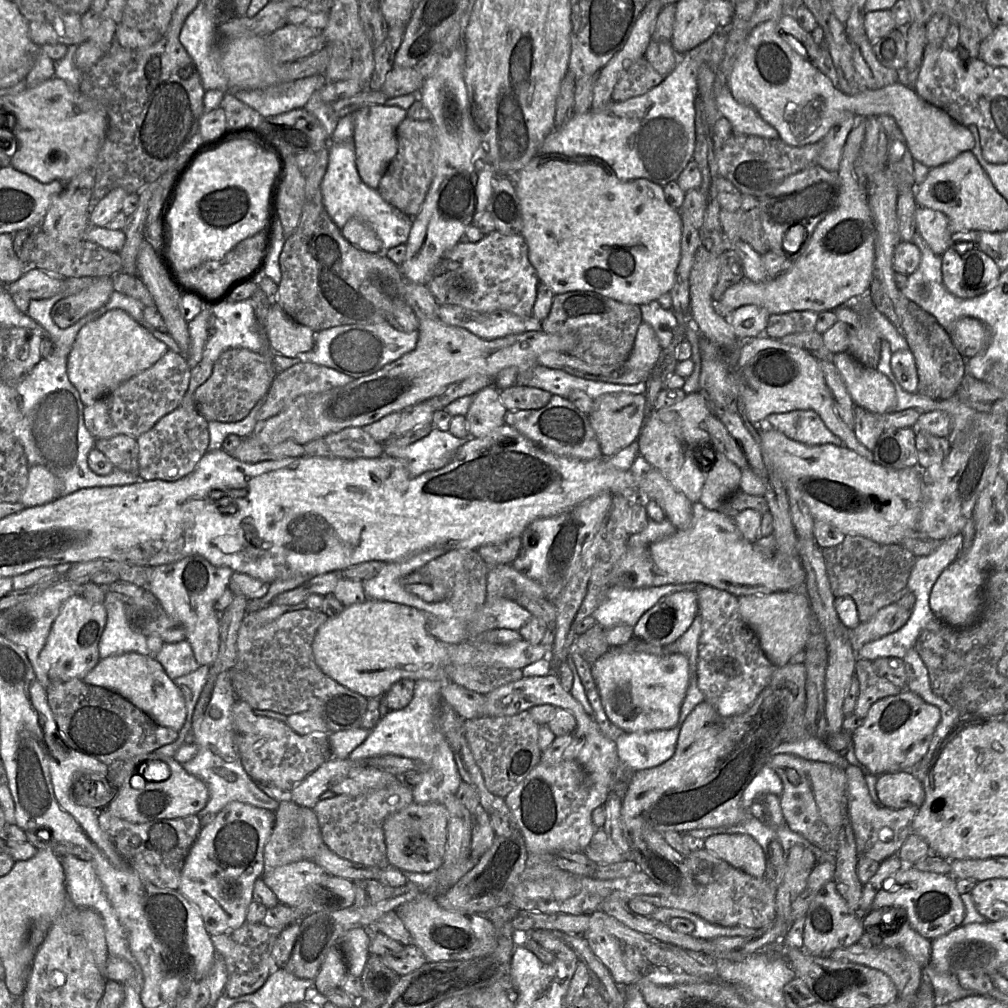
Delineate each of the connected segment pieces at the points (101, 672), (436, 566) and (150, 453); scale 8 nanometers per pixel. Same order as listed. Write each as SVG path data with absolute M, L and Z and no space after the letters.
M124 653L101 659L82 680L86 684L121 695L161 726L179 732L184 725L186 707L181 691L166 674L162 665L149 655Z
M450 550L401 579L405 591L426 602L448 602L454 609L477 612L487 599L486 578L490 566L475 550Z
M179 406L136 439L140 480L176 481L190 474L209 450L208 421L196 410Z

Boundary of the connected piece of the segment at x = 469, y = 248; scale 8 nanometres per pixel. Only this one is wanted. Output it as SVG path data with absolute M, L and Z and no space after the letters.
M496 230L478 242L459 242L442 258L426 285L440 305L458 305L479 313L506 311L520 317L529 317L533 315L539 283L537 272L528 257L525 238L521 234L503 234Z

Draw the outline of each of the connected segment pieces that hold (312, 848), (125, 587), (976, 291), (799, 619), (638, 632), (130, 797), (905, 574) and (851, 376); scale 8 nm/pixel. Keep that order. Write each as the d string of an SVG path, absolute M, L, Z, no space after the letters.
M289 801L281 802L278 810L272 834L264 849L263 874L273 871L278 866L289 863L301 860L312 861L314 856L319 854L320 851L329 849L322 839L317 817L312 809Z
M116 581L104 588L116 593L125 605L130 627L146 637L158 636L164 643L186 640L186 630L170 617L147 587Z
M950 246L941 256L946 289L956 297L971 299L997 286L1001 274L996 263L977 248L960 253Z
M777 591L768 595L755 594L738 597L739 613L743 621L755 632L766 657L776 666L783 666L793 655L805 650L810 635L811 607L808 597L803 593Z
M682 590L661 598L633 626L633 637L655 646L675 642L691 627L698 614L694 590Z
M161 748L141 756L148 757L148 762L156 760L156 762L164 763L166 767L160 768L165 771L164 774L168 772L168 778L160 782L144 780L137 789L124 783L106 807L107 811L131 823L145 823L197 815L205 808L209 800L206 784L199 778L187 773L182 764L177 762L173 756L162 753Z
M845 535L842 543L823 549L826 570L836 597L848 596L857 606L860 622L872 618L881 608L896 603L906 588L917 557L900 544L882 544L859 535Z
M840 353L834 355L833 364L840 373L854 405L874 414L893 411L897 396L894 386L884 374Z

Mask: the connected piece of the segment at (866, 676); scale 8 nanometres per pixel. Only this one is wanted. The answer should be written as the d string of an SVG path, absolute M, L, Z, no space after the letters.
M858 660L855 676L860 688L856 709L853 713L863 718L867 716L871 706L878 700L904 691L901 687L879 676L874 662L871 660Z

